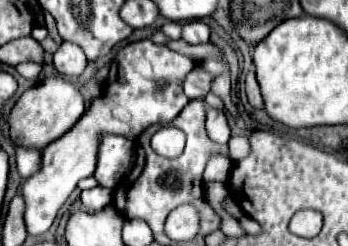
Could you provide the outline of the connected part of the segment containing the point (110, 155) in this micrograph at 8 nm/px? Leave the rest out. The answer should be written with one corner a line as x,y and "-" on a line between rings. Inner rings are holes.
107,134
101,138
99,162
95,170
95,180
105,188
115,188
125,174
133,170
135,146
123,136

